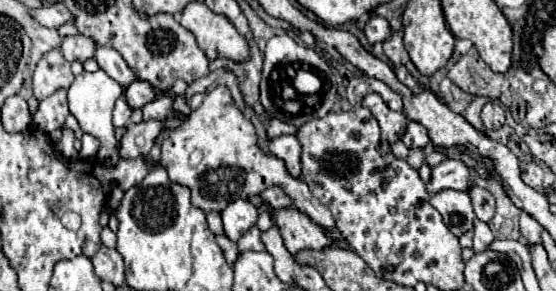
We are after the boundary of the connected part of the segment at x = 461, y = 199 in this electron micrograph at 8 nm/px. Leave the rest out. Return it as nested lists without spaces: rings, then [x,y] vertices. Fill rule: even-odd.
[[[446,189],[446,191],[438,191],[430,197],[430,203],[440,211],[446,227],[454,233],[454,235],[462,235],[466,233],[470,227],[474,227],[474,209],[472,209],[472,201],[470,195],[464,191],[454,191],[454,189]]]

